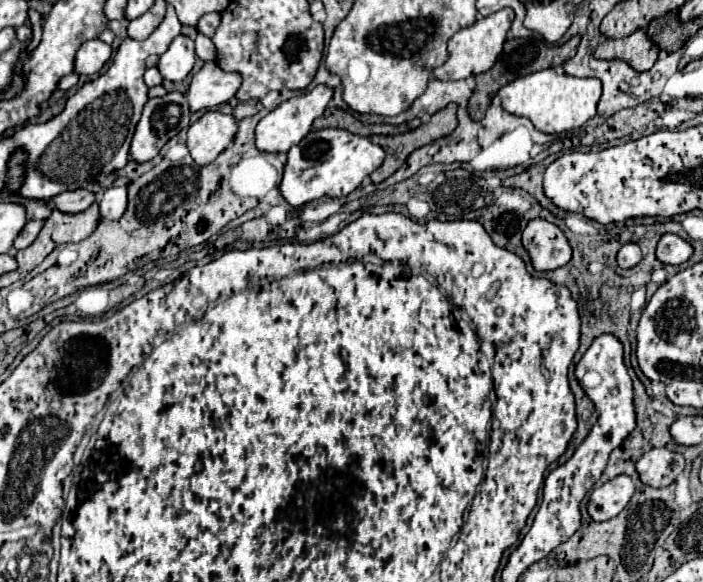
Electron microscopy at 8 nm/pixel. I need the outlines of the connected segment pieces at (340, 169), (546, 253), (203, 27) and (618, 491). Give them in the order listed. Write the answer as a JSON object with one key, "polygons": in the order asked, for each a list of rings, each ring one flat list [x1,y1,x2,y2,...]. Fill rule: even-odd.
{"polygons":[[[346,129,310,131,308,137,300,141,300,145,294,145,288,151,288,163,284,169,284,179,280,183,280,193,292,207,300,207,324,195,346,197,364,181,364,177,382,165,384,157,386,153,380,145]],[[546,219,528,221,522,233,522,245,530,253,536,271,550,271,562,267,572,257,566,235]],[[206,13,206,15,198,21,196,29,198,29,198,33,202,33,202,35,206,35,206,37,212,37,214,31,216,31,216,27,218,27,218,23,220,23,220,13]],[[618,475,590,493,586,511,594,521,604,523,616,517,628,505,632,495,634,495,632,479,628,475]]]}

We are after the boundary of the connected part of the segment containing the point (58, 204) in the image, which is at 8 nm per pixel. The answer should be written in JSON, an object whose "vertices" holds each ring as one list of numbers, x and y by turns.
{"vertices":[[78,189,78,191,66,191,66,193,60,193,60,195,52,197,50,207,56,209,56,211,74,215,74,213,86,211,94,201,96,201,94,193,90,193,86,189]]}

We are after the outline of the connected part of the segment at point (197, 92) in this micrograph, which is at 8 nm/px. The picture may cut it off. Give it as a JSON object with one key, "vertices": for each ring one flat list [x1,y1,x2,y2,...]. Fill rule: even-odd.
{"vertices":[[214,61,204,63,204,67,192,77,186,93,190,111,196,113,200,109,212,109,220,103,228,103,234,99,240,83,242,79,238,73,226,73]]}

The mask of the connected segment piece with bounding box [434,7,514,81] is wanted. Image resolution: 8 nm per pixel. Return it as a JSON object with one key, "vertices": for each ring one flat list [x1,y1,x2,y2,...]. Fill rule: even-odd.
{"vertices":[[506,7,506,9,500,9,488,17,478,19,472,27,460,29,448,43,448,51,450,51,448,61,434,69,434,77,440,81,452,81,452,79,474,77,478,73,492,69,498,55,502,53,502,45,506,41,506,33,510,31,512,21,514,21,514,11,510,7]]}

